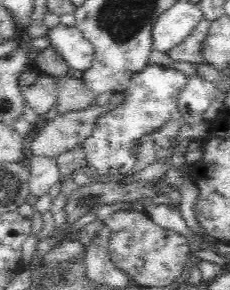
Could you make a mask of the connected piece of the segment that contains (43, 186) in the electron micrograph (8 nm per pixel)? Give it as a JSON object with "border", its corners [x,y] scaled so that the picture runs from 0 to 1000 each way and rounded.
{"border":[[[126,531],[113,559],[130,590],[126,662],[139,676],[187,679],[265,624],[239,545]]]}

